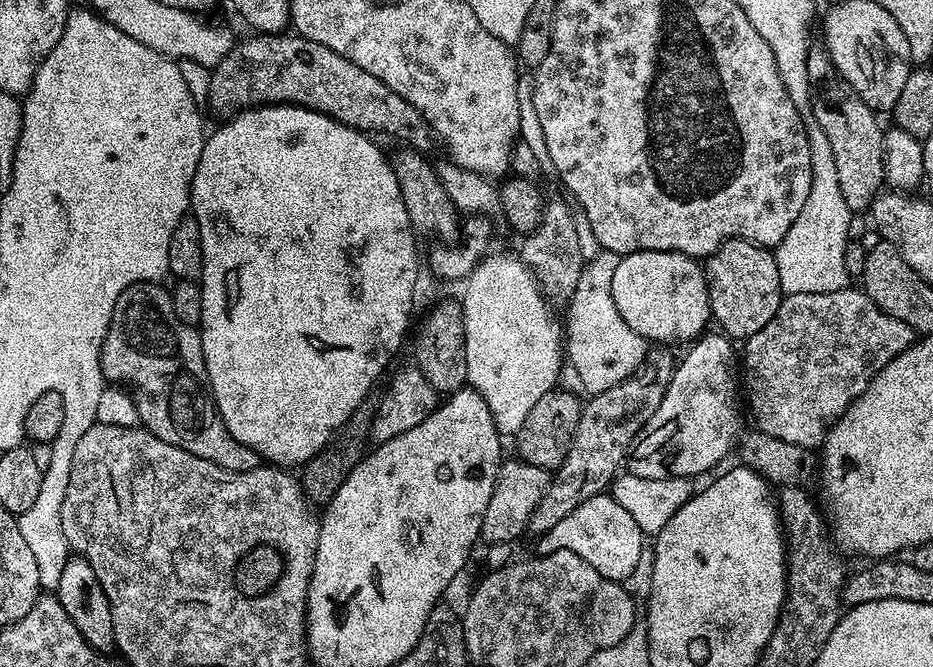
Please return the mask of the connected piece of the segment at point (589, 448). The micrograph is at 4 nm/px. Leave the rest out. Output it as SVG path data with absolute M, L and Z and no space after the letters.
M649 347L648 355L639 370L618 382L618 386L610 386L610 390L595 393L589 399L592 401L589 404L587 401L581 407L570 450L566 450L566 458L551 473L546 494L542 502L534 506L534 512L528 519L526 528L529 533L533 532L533 537L537 538L552 530L580 503L603 493L616 479L636 433L658 409L666 394L674 369L674 358L672 360L672 352L668 348L671 347Z

